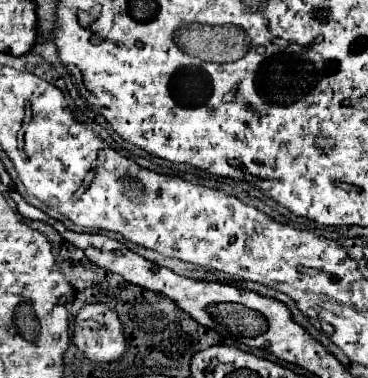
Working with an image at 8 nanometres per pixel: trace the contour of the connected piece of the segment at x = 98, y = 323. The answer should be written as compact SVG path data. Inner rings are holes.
M88 304L76 316L76 348L94 362L118 360L126 350L126 338L118 314L106 304Z

